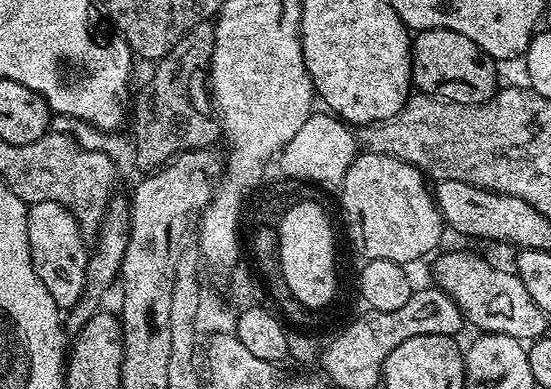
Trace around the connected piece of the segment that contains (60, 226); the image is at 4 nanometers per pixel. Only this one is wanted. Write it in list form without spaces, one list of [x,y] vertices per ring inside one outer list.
[[[34,202],[28,206],[28,239],[30,240],[30,260],[34,264],[34,272],[38,272],[38,280],[46,284],[46,292],[54,296],[57,306],[67,308],[83,296],[86,284],[86,264],[89,247],[84,247],[84,234],[79,222],[62,204],[53,202]]]

